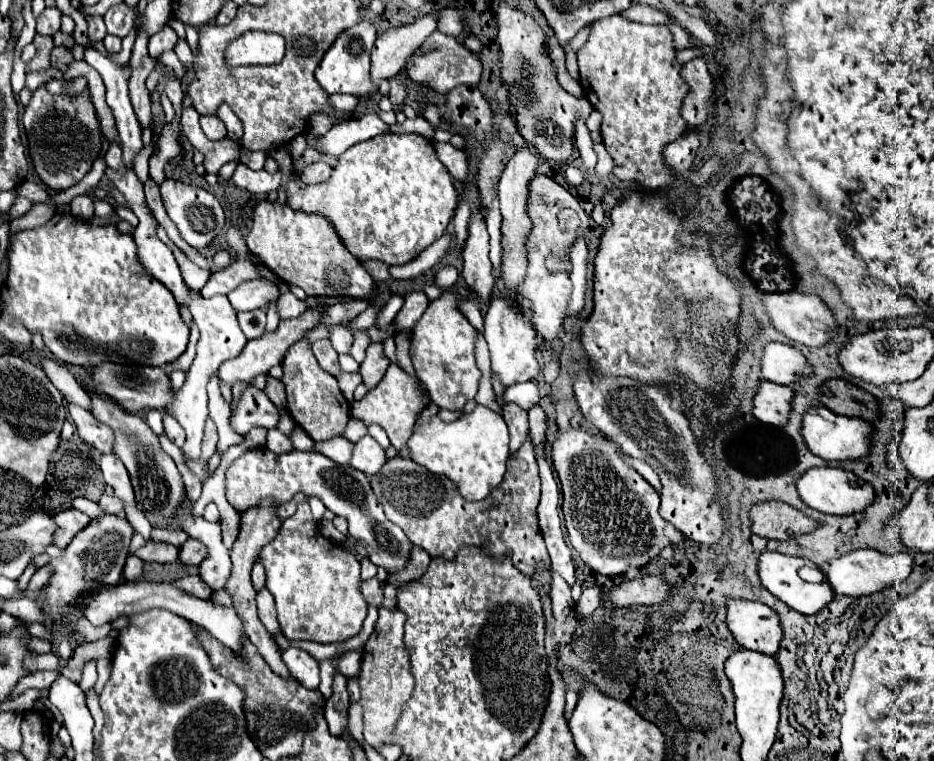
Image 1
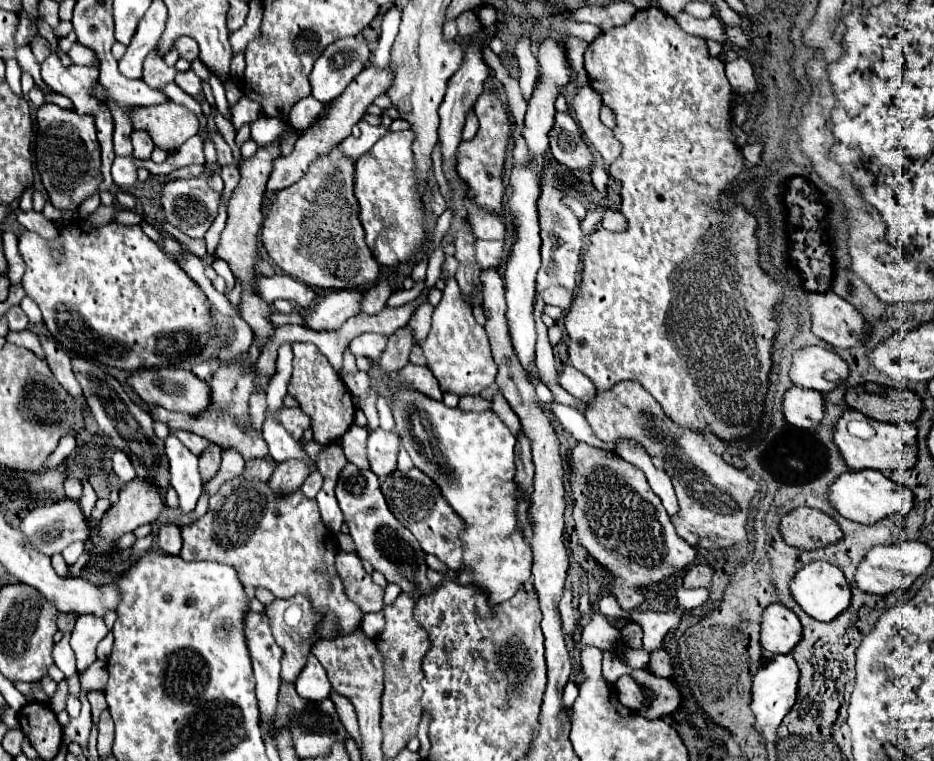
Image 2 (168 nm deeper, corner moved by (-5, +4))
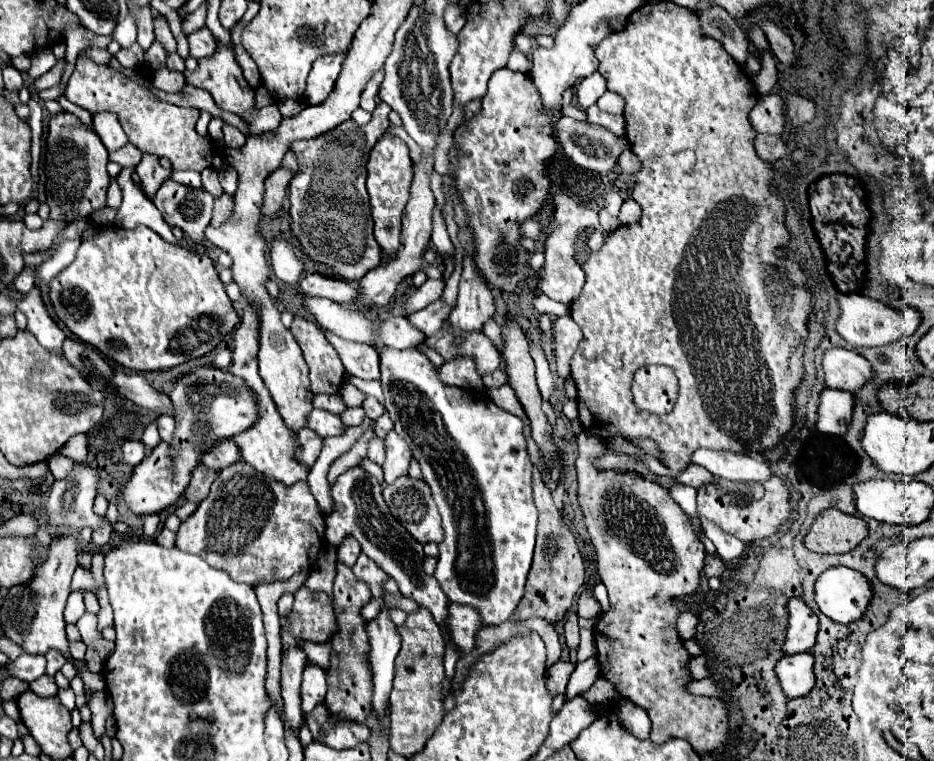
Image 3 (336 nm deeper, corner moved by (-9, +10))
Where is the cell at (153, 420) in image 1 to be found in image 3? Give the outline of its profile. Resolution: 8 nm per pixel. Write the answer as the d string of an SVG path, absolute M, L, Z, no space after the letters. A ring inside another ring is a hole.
M154 422L144 430L142 442L144 442L144 446L146 446L146 448L154 448L154 446L158 446L158 444L160 444L160 434L158 434L158 430L156 430L156 424L154 424Z

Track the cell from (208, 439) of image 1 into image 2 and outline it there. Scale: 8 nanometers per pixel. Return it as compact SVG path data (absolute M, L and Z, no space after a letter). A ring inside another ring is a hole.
M210 442L210 446L202 452L202 456L200 456L202 480L210 480L216 476L218 468L220 468L220 454L222 454L222 448L214 446L214 442Z

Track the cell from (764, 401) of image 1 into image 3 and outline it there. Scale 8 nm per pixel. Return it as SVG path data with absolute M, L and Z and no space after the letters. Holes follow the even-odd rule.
M826 388L820 394L816 428L822 434L842 436L842 432L846 432L846 428L850 424L852 410L854 410L854 394L844 392L844 390Z

